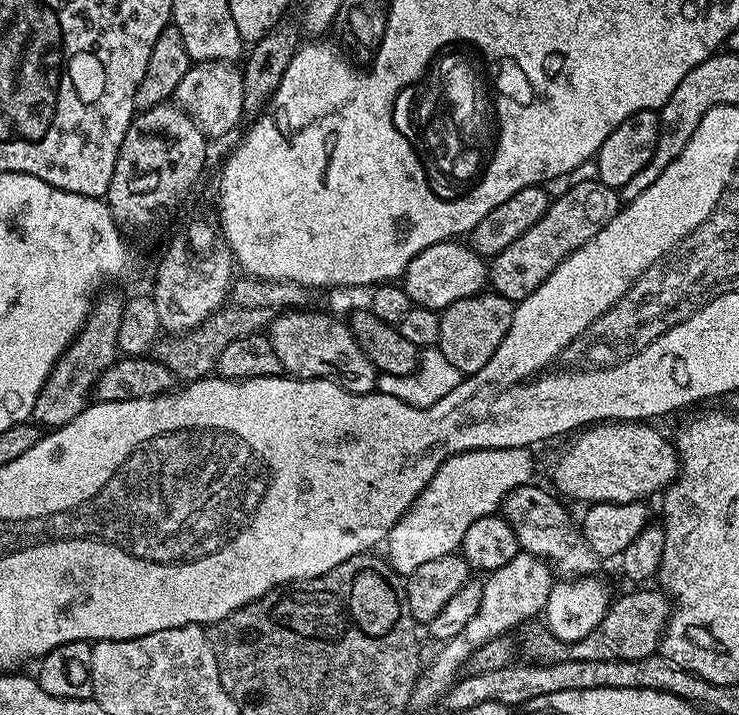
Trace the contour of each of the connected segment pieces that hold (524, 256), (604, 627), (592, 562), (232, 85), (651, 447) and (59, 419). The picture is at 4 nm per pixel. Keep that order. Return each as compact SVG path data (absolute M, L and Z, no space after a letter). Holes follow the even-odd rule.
M599 178L580 180L573 188L568 188L560 197L553 199L548 205L546 214L518 238L518 242L510 242L502 254L491 257L488 270L491 291L504 296L513 302L525 300L574 250L578 250L602 226L606 226L620 212L622 201L615 188L606 186Z
M648 586L641 587L641 592L628 592L625 596L620 596L611 601L608 606L608 613L602 618L602 622L598 622L598 626L594 626L594 630L590 630L590 634L586 634L586 638L582 638L573 644L566 645L558 638L554 638L554 634L549 632L547 627L540 622L532 622L523 629L524 644L522 640L522 652L524 652L529 661L533 664L556 664L559 660L637 660L638 658L646 658L647 656L657 655L660 639L664 636L664 630L668 627L668 617L670 615L670 601L663 591L655 590L651 592Z
M529 482L510 490L502 505L503 518L514 530L521 549L529 552L531 556L539 556L561 577L591 577L595 573L592 571L598 564L598 557L592 547L585 542L583 531L577 525L576 528L572 525L567 510L559 504L561 501L551 491L549 492L539 488L536 482Z
M206 60L193 63L178 82L175 103L202 129L205 137L228 136L241 127L244 115L244 74L235 63ZM240 124L240 125L239 125Z
M601 422L583 429L572 438L577 440L567 441L552 468L555 491L593 505L635 504L667 489L678 475L678 453L675 443L652 427L648 422Z
M101 291L97 295L86 322L80 327L80 333L60 355L58 362L50 370L48 381L36 395L31 419L39 424L41 429L61 428L66 426L66 422L78 418L78 414L82 414L82 410L88 407L93 399L98 378L111 364L115 364L121 355L118 330L122 323L125 297L107 291Z

